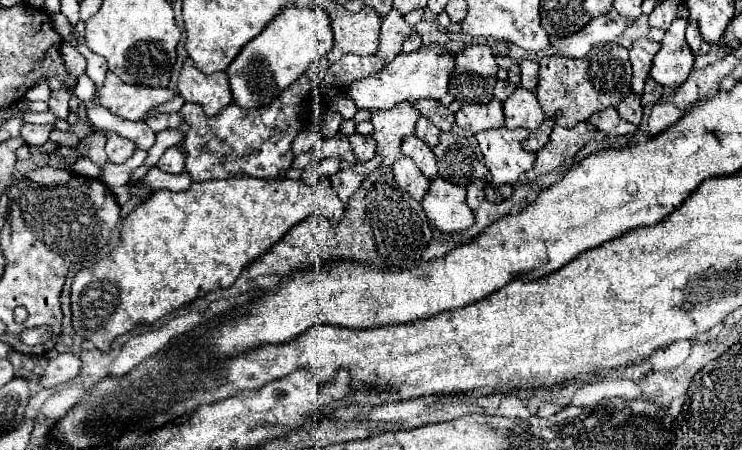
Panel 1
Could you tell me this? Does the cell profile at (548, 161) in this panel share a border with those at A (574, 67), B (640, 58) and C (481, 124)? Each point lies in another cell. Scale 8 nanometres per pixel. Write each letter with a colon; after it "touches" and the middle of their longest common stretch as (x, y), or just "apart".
A: touches (573, 126)
B: apart
C: apart

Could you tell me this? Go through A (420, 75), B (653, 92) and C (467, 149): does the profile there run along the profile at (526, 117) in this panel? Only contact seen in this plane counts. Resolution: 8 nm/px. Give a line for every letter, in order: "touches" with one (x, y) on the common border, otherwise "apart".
A: apart
B: apart
C: apart

